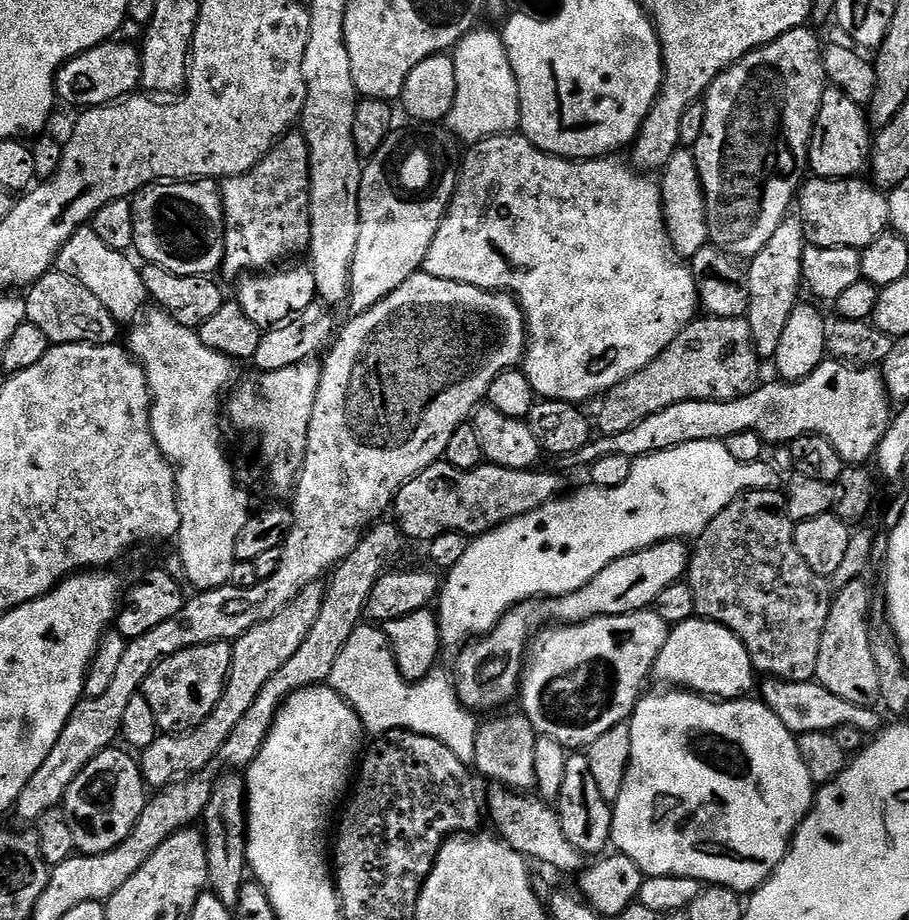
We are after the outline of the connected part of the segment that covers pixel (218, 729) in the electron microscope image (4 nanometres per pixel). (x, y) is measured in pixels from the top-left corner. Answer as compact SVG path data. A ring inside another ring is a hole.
M320 582L306 586L288 605L278 610L274 618L258 622L258 626L246 630L246 634L231 641L232 661L228 682L224 686L218 706L214 706L212 713L197 728L181 730L175 734L157 735L156 740L139 753L140 773L143 774L144 783L149 789L167 788L181 778L203 772L209 767L207 764L211 760L215 761L219 757L226 738L234 734L234 726L238 726L239 720L246 715L246 710L254 706L254 698L258 698L262 686L266 686L267 680L288 659L294 658L298 646L302 646L303 639L310 632L310 626L314 626L314 621L318 618L318 610L322 608L324 590L325 585Z

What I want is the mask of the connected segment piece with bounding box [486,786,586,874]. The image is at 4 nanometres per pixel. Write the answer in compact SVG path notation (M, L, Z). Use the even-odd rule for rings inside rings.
M492 786L486 796L486 816L492 819L495 835L506 841L513 852L520 853L533 861L541 860L552 864L556 872L573 872L579 874L586 867L586 856L566 838L560 825L560 817L555 807L549 806L539 795L521 794L511 788ZM548 807L548 808L547 808ZM533 856L533 857L532 857Z

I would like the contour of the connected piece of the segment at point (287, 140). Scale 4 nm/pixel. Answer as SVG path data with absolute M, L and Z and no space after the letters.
M289 131L249 172L227 177L220 184L220 203L224 210L223 275L240 278L247 272L260 274L275 269L283 256L303 253L312 237L308 213L312 206L310 150L303 135Z

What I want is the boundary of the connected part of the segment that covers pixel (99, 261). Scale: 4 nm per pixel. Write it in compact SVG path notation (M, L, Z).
M85 226L78 229L64 243L62 250L56 255L54 268L55 271L82 282L82 286L86 286L90 294L96 295L98 302L102 302L102 306L110 310L110 314L117 322L132 322L145 311L149 299L137 261L132 261L130 257L131 255L118 250L110 250L110 246L106 246L106 242L102 242L102 238L94 234L92 227Z

